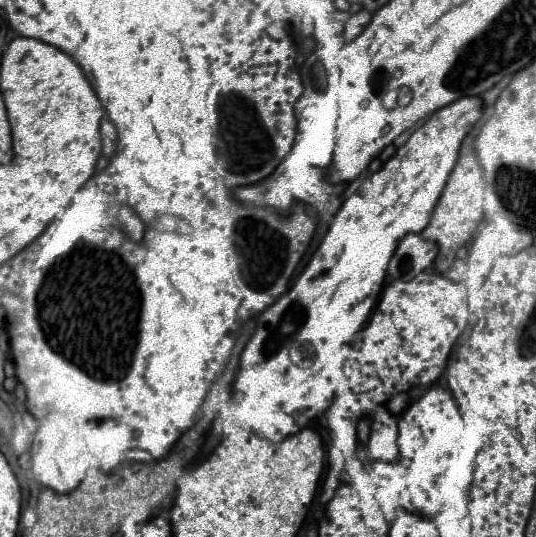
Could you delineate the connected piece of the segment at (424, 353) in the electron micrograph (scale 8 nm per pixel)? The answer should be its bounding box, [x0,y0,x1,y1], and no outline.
[345,272,469,462]

